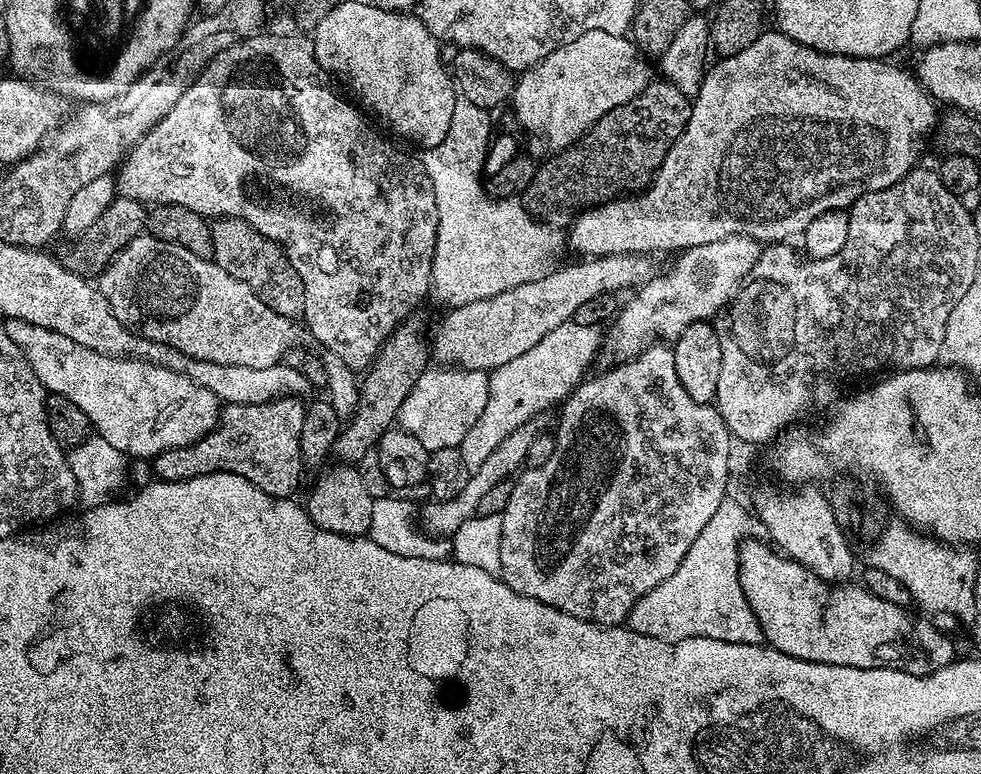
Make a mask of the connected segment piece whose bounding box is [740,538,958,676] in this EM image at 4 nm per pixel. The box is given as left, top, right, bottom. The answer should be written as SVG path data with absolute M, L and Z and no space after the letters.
M745 539L740 545L742 594L746 594L746 602L750 602L750 610L754 610L762 626L765 641L782 654L830 666L889 668L915 676L934 674L934 670L942 670L942 666L957 659L955 643L945 633L938 631L932 625L931 619L909 610L905 605L885 602L882 598L870 594L870 590L859 583L829 583L797 560L784 555L771 543L763 539L752 539Z

